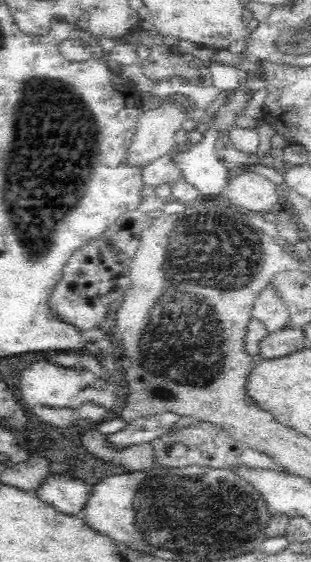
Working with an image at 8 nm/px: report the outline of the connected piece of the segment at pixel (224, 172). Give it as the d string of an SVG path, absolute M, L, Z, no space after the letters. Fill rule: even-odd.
M209 126L203 139L180 153L176 162L190 184L204 196L219 197L224 200L225 188L230 180L230 172L215 152L215 126Z

